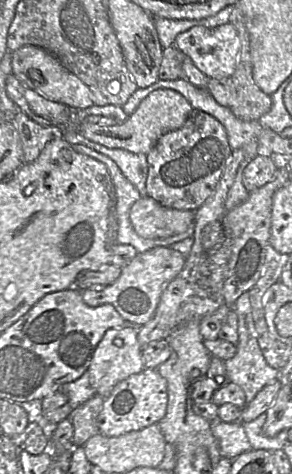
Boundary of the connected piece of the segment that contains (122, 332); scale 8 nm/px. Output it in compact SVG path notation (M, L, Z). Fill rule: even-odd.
M133 325L109 329L98 343L91 363L85 373L88 374L90 385L95 394L106 398L114 387L121 381L138 374L145 369L142 359L142 345L138 341L137 329Z

